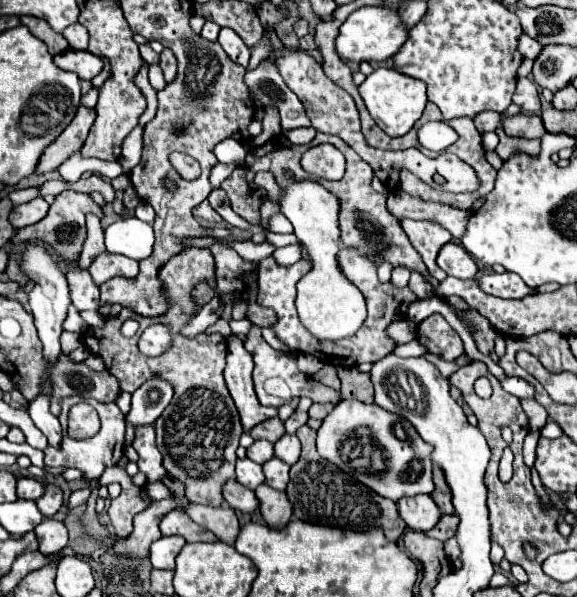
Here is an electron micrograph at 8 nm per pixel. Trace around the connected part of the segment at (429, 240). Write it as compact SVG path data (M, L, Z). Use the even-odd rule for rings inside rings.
M402 219L402 229L406 231L410 243L414 245L414 249L422 255L422 261L428 269L428 273L442 282L447 274L436 265L436 255L438 251L452 241L450 231L446 231L442 225L434 223L434 221L414 221L414 219Z

